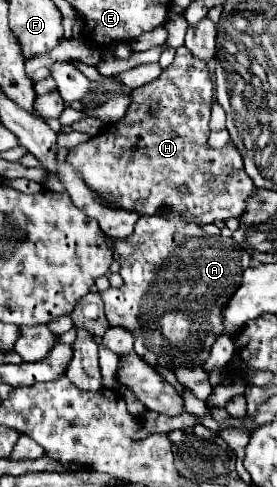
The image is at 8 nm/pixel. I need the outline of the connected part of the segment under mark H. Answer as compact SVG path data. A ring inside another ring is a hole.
M179 47L175 61L161 77L135 89L131 97L133 103L127 115L117 121L117 131L103 131L69 151L67 163L83 173L85 183L105 201L139 215L179 217L197 225L241 217L247 199L259 189L245 175L233 143L227 143L223 151L207 143L213 103L207 65L195 59L187 47Z

